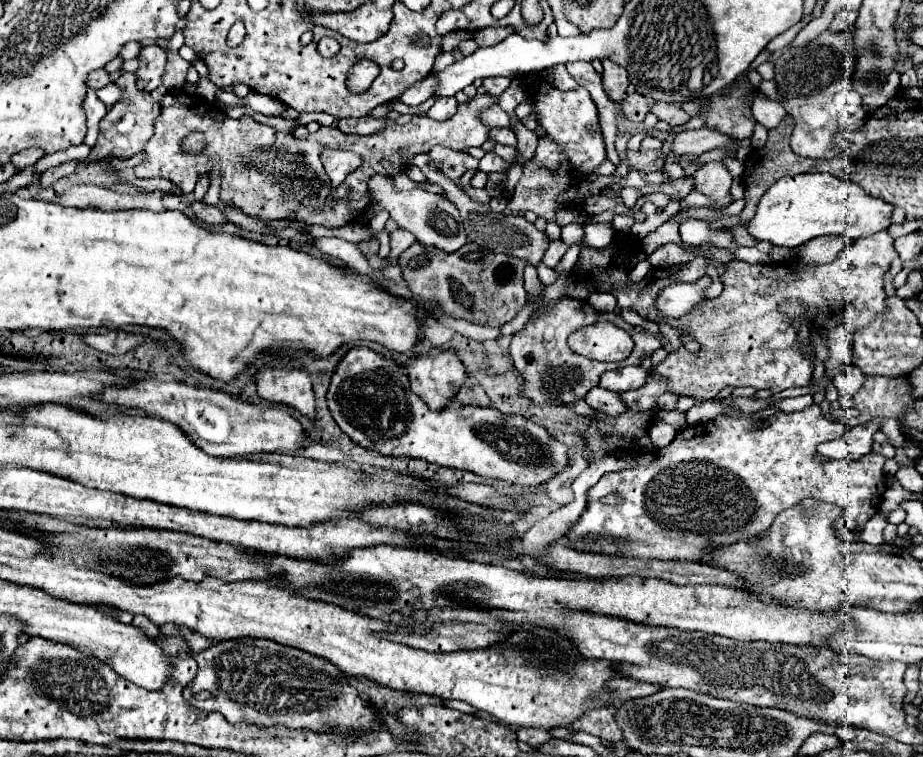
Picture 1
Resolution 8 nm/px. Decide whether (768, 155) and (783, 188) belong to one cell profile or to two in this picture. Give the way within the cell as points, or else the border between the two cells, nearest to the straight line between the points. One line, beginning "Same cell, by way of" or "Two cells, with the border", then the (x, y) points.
Two cells, with the border (746, 224), (755, 215), (760, 197), (778, 179), (804, 173), (821, 173)

